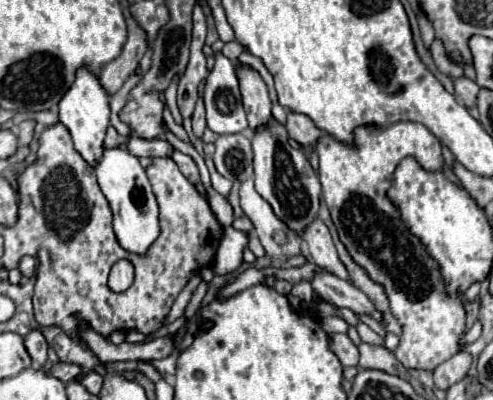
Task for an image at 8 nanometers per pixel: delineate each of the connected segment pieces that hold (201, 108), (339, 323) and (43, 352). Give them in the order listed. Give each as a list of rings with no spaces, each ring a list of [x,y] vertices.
[[[199,98],[197,100],[197,106],[195,106],[195,112],[193,112],[193,132],[201,138],[203,136],[203,130],[205,130],[205,104]]]
[[[331,316],[331,318],[319,318],[321,320],[321,328],[325,328],[325,332],[331,336],[335,332],[347,332],[347,322],[337,318],[337,316]]]
[[[33,330],[25,336],[25,348],[27,348],[27,352],[35,364],[43,366],[47,362],[47,348],[49,346],[47,346],[47,342],[39,330]]]

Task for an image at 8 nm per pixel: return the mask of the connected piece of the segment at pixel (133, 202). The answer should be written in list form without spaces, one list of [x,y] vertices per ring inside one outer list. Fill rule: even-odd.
[[[105,148],[103,156],[95,168],[99,186],[113,210],[113,228],[119,244],[135,254],[145,254],[153,240],[159,236],[159,208],[155,194],[151,192],[151,184],[147,180],[145,168],[139,164],[135,156],[131,156],[125,148]]]

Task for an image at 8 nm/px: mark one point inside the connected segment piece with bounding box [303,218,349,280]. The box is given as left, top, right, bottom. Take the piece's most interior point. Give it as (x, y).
(322, 251)

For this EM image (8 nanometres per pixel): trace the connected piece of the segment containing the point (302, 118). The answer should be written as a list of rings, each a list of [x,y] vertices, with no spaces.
[[[287,112],[287,124],[285,126],[289,130],[289,136],[293,140],[297,140],[299,144],[315,144],[323,134],[313,124],[313,120],[309,120],[309,116],[297,114],[297,112]]]

